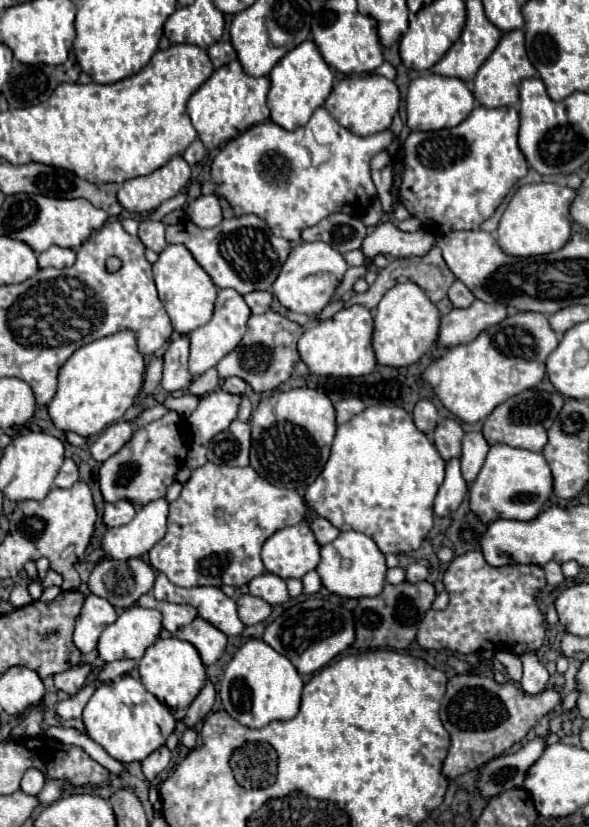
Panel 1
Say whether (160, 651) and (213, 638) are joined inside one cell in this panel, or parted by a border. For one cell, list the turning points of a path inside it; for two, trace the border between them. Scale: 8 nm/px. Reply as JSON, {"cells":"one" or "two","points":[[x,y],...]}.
{"cells":"two","points":[[175,636],[178,639],[192,643],[198,650],[204,665],[207,666]]}

